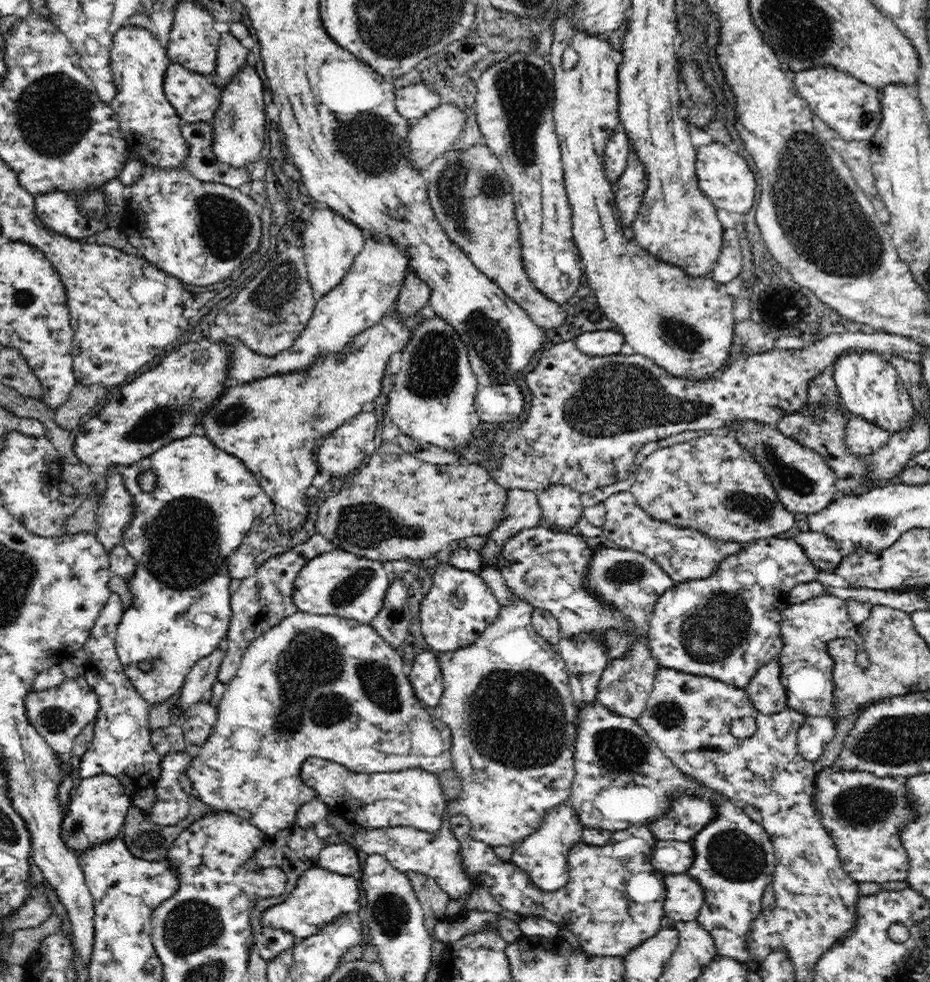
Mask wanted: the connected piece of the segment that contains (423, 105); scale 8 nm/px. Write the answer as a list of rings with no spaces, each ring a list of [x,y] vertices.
[[[422,83],[408,85],[395,90],[396,110],[406,120],[422,118],[435,106],[440,105],[438,95]]]

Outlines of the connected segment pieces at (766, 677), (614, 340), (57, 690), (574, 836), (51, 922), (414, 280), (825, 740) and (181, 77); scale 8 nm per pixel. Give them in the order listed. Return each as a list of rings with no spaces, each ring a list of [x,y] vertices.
[[[780,656],[769,659],[753,675],[743,689],[748,695],[750,704],[762,718],[766,715],[779,714],[789,708],[788,690],[782,683],[782,663]]]
[[[614,329],[588,331],[582,333],[575,340],[577,347],[584,354],[593,357],[606,357],[622,354],[622,348],[627,340],[624,333]]]
[[[82,669],[82,674],[76,678],[66,678],[59,686],[54,686],[49,690],[44,690],[42,693],[30,693],[27,696],[28,717],[30,723],[44,737],[44,740],[49,744],[53,752],[60,754],[70,754],[72,746],[74,746],[74,738],[86,729],[88,726],[94,726],[98,720],[98,712],[100,712],[100,699],[96,689],[92,687],[92,683],[88,683],[88,673]]]
[[[560,802],[546,810],[540,826],[514,844],[511,860],[528,871],[532,882],[542,890],[558,890],[570,885],[570,872],[566,860],[568,850],[580,841],[585,829],[584,823],[574,806]]]
[[[55,913],[50,914],[50,918],[41,926],[36,928],[26,928],[15,930],[14,942],[9,950],[9,957],[5,962],[23,965],[34,950],[38,950],[40,940],[46,936],[56,933],[62,926],[62,920]]]
[[[415,270],[407,274],[406,282],[395,306],[400,313],[410,317],[413,313],[429,306],[433,288],[426,278],[422,278]]]
[[[808,717],[797,732],[798,754],[809,763],[814,763],[826,750],[836,734],[836,724],[825,717]]]
[[[174,63],[167,70],[164,90],[184,122],[213,124],[215,121],[223,88],[209,76]]]

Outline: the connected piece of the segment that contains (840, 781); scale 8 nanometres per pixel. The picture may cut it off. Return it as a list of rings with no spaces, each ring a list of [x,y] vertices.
[[[831,766],[817,773],[815,785],[821,821],[839,850],[842,868],[858,882],[907,880],[909,862],[898,830],[912,811],[908,809],[903,780],[836,771]]]

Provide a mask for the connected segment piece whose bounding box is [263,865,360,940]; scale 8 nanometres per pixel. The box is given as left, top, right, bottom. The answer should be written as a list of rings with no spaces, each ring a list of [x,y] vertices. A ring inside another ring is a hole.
[[[316,867],[304,870],[296,881],[294,890],[286,902],[273,906],[265,912],[263,920],[272,927],[284,928],[301,940],[314,934],[323,925],[333,922],[334,918],[360,910],[360,886],[357,876],[332,872],[327,868]]]

